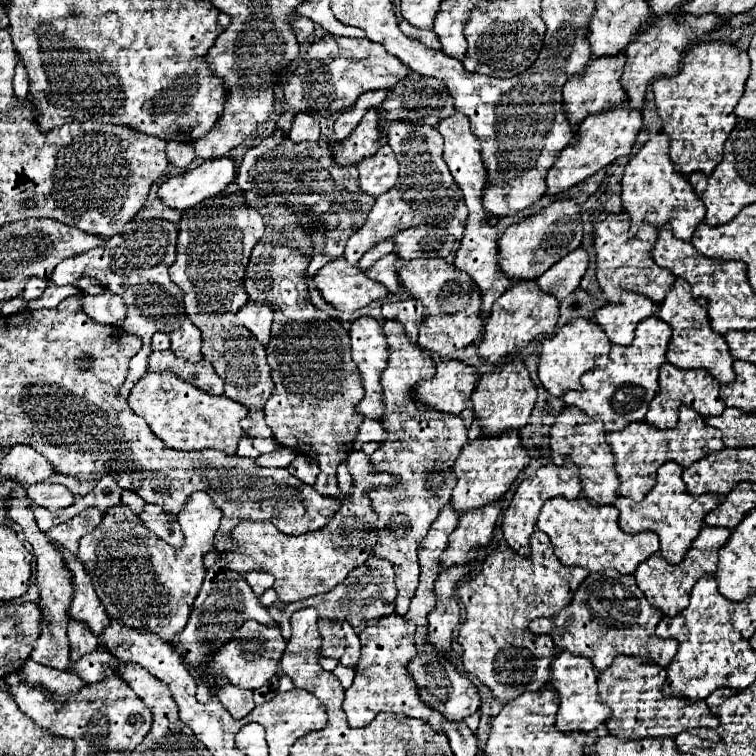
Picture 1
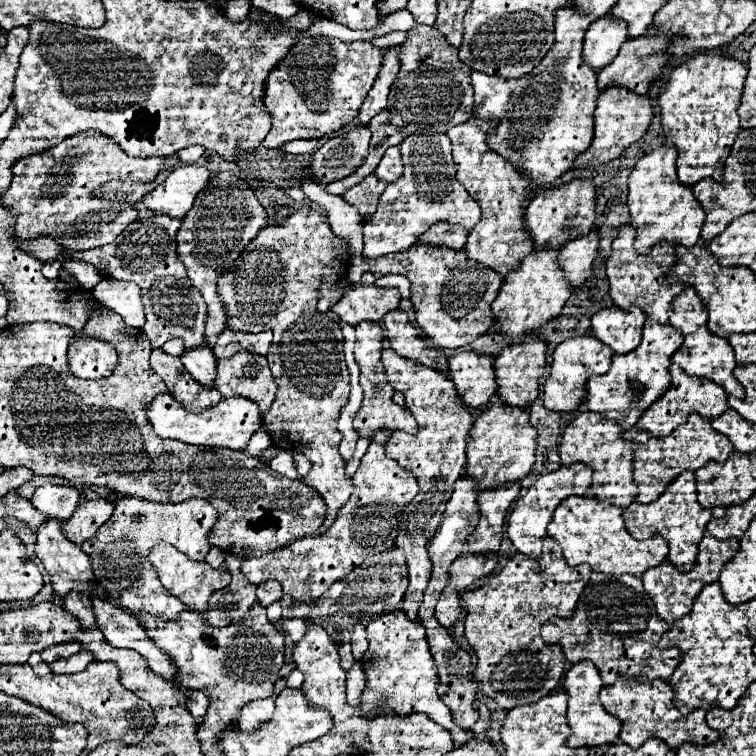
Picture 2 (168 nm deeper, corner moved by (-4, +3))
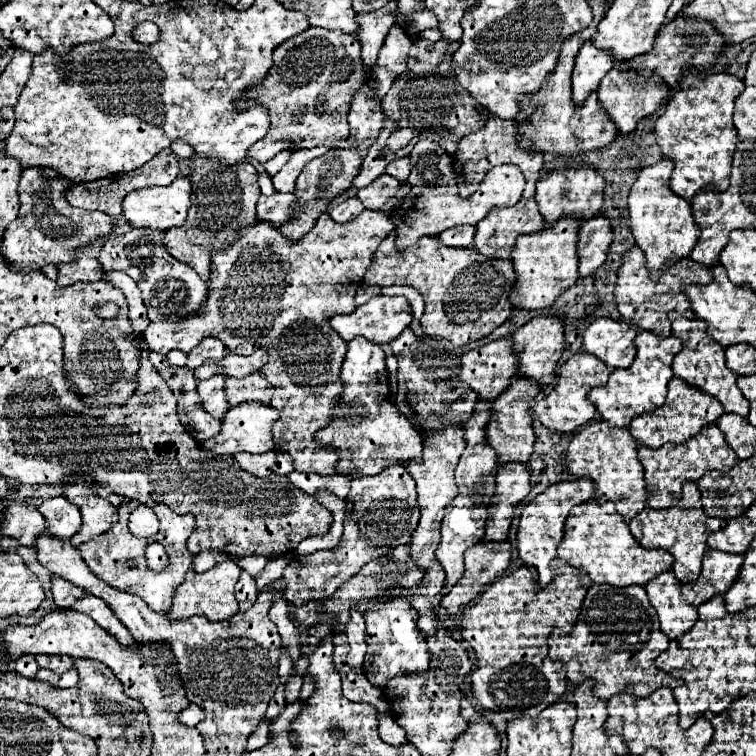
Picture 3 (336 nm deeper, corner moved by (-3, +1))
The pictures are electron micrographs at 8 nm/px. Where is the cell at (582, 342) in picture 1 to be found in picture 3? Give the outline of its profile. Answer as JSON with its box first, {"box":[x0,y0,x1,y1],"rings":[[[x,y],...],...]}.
{"box":[534,351,610,433],"rings":[[[578,351],[574,353],[568,361],[564,361],[564,365],[560,367],[560,375],[558,375],[558,383],[552,389],[550,395],[546,395],[538,405],[534,405],[534,413],[536,417],[542,421],[544,427],[548,427],[550,431],[556,433],[570,433],[574,431],[578,425],[590,421],[596,413],[594,405],[588,401],[588,391],[592,387],[604,385],[608,381],[610,369],[596,357],[592,357],[590,353]]]}

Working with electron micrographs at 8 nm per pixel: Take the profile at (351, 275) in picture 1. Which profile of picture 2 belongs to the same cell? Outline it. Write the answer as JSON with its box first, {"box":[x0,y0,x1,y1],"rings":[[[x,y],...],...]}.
{"box":[331,285,401,325],"rings":[[[355,285],[337,305],[331,307],[333,313],[347,325],[359,325],[363,321],[381,323],[383,317],[399,307],[401,295],[397,289],[381,289],[375,285]]]}

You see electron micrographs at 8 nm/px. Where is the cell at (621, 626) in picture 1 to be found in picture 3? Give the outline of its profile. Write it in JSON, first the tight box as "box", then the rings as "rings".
{"box":[566,585,680,699],"rings":[[[592,585],[584,597],[580,617],[570,633],[572,657],[566,661],[568,679],[580,685],[584,679],[594,679],[594,693],[600,699],[610,699],[616,693],[634,693],[636,697],[648,697],[658,687],[678,687],[680,679],[664,675],[656,667],[660,651],[668,649],[668,637],[660,631],[660,623],[654,607],[646,597],[642,585],[612,587]]]}

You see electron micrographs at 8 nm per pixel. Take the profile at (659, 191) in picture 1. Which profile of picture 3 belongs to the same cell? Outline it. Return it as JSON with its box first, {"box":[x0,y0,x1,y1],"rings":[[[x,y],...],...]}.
{"box":[628,159,700,277],"rings":[[[660,159],[658,163],[640,169],[636,183],[628,195],[628,211],[630,211],[630,229],[636,239],[636,245],[646,255],[646,265],[652,277],[658,277],[658,269],[666,265],[670,259],[688,257],[698,241],[700,227],[692,217],[692,207],[686,199],[678,197],[670,189],[670,173],[674,169],[672,159]]]}

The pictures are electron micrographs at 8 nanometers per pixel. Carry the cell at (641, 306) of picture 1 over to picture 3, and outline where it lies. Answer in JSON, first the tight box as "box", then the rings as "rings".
{"box":[582,317,638,369],"rings":[[[602,317],[592,321],[584,331],[582,349],[602,359],[610,369],[630,367],[636,355],[634,347],[636,335],[638,335],[636,325]]]}

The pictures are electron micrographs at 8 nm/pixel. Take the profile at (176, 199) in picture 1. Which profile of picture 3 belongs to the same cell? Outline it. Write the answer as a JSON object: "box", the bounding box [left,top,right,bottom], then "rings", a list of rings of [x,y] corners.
{"box":[122,177,190,229],"rings":[[[178,177],[166,187],[146,187],[138,189],[130,195],[126,195],[122,207],[124,207],[124,217],[132,227],[152,227],[152,229],[170,229],[184,225],[186,213],[190,209],[190,177]]]}

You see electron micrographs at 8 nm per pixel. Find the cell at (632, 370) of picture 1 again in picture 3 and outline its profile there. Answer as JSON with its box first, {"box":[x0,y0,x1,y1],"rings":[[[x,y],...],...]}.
{"box":[588,331,682,427],"rings":[[[640,331],[636,335],[638,353],[634,363],[628,369],[614,369],[606,385],[596,387],[588,393],[588,399],[594,403],[596,411],[604,421],[614,427],[628,427],[630,421],[646,411],[654,411],[666,401],[668,381],[674,377],[672,373],[672,357],[682,349],[682,341],[674,335],[658,337],[650,331]]]}

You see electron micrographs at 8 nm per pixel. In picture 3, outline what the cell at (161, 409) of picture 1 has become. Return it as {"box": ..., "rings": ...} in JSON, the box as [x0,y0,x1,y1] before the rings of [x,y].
{"box":[200,401,278,455],"rings":[[[252,401],[244,403],[244,405],[236,405],[232,409],[226,411],[224,419],[222,419],[222,429],[216,437],[210,437],[208,441],[204,441],[204,445],[200,445],[202,449],[214,451],[214,453],[228,453],[234,455],[238,451],[246,451],[246,453],[266,453],[270,449],[274,449],[272,443],[272,423],[278,419],[278,411],[268,407],[268,405],[256,405]]]}

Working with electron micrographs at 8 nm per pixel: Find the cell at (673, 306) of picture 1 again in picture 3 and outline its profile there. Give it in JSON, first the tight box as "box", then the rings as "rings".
{"box":[672,343,748,417],"rings":[[[698,343],[694,349],[684,347],[680,353],[676,353],[674,361],[672,361],[672,371],[676,377],[686,379],[690,385],[700,387],[702,391],[714,395],[728,413],[738,413],[742,417],[748,415],[748,401],[744,399],[744,395],[740,393],[738,385],[736,385],[736,375],[726,367],[726,359],[724,359],[724,347],[712,343]]]}

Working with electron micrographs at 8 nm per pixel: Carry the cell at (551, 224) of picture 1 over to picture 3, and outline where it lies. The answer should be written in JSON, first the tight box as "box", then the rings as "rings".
{"box":[536,167,604,227],"rings":[[[562,167],[546,173],[538,181],[536,189],[536,203],[544,217],[546,227],[556,225],[562,217],[574,217],[578,221],[586,221],[600,213],[604,199],[604,179],[602,175],[592,167]]]}

